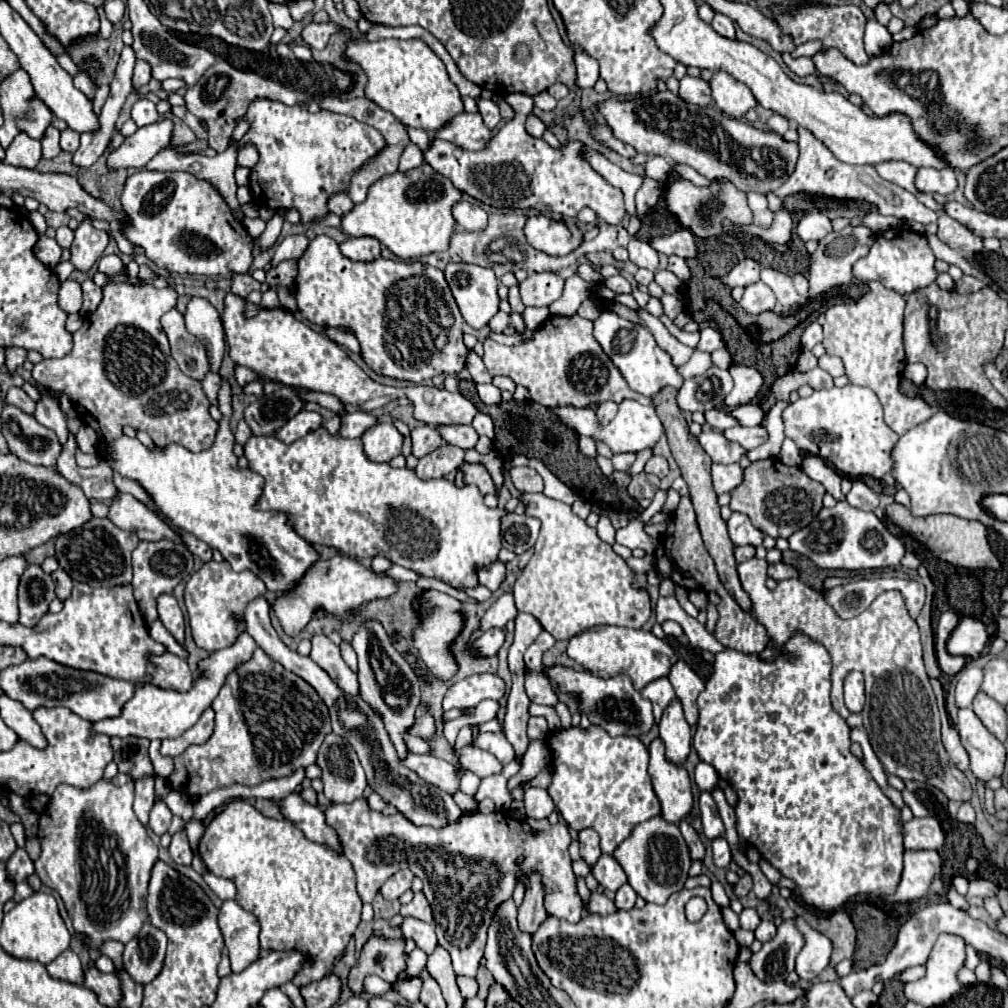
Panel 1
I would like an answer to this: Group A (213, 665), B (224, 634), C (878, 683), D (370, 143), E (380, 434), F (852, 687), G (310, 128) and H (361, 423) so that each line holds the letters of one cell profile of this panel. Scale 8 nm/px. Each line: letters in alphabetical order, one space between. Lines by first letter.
A
B
C
D G
E
F
H

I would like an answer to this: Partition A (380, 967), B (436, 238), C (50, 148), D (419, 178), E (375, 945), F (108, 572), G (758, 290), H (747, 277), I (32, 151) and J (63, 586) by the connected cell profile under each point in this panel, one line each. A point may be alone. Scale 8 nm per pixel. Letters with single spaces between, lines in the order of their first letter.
A E
B D
C
F
G
H
I
J

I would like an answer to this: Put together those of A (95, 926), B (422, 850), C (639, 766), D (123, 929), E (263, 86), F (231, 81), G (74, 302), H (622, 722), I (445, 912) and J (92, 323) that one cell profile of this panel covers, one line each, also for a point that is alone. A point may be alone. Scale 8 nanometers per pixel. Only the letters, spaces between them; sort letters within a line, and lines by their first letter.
A D
B I
C
E F
G
H
J

